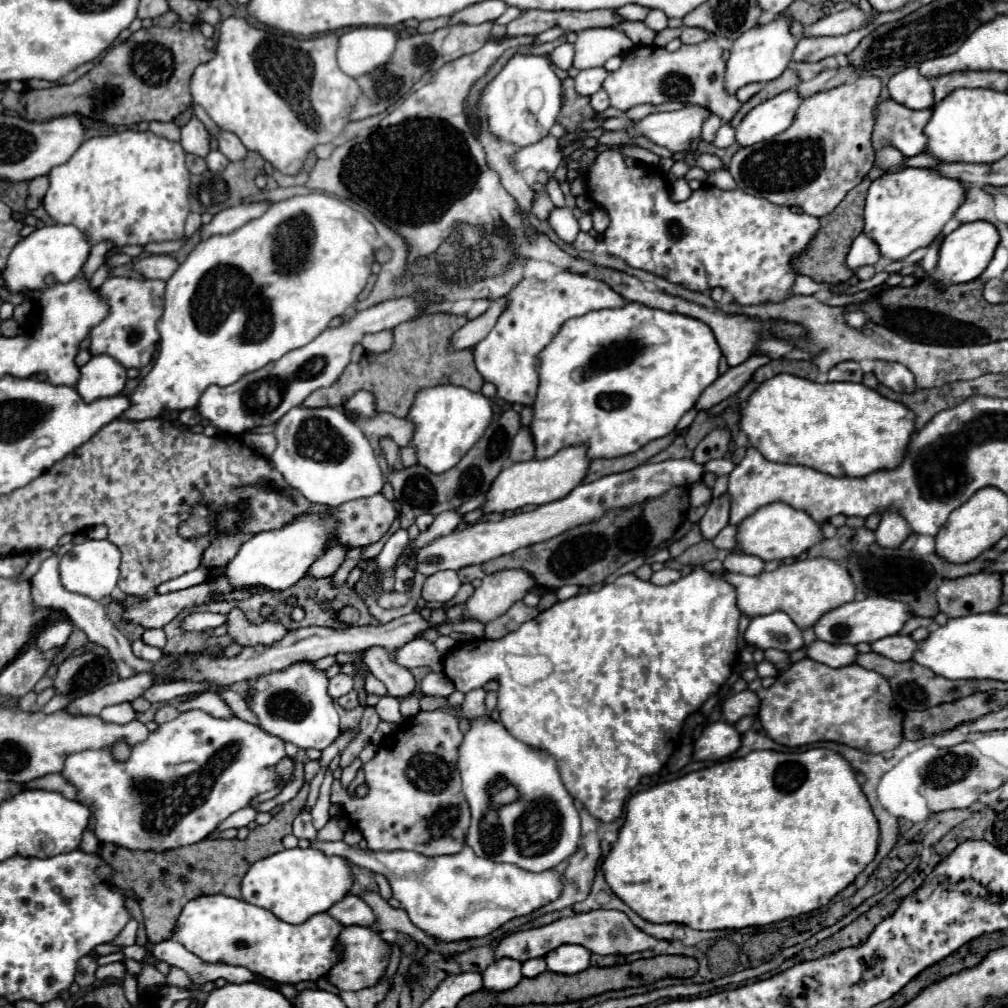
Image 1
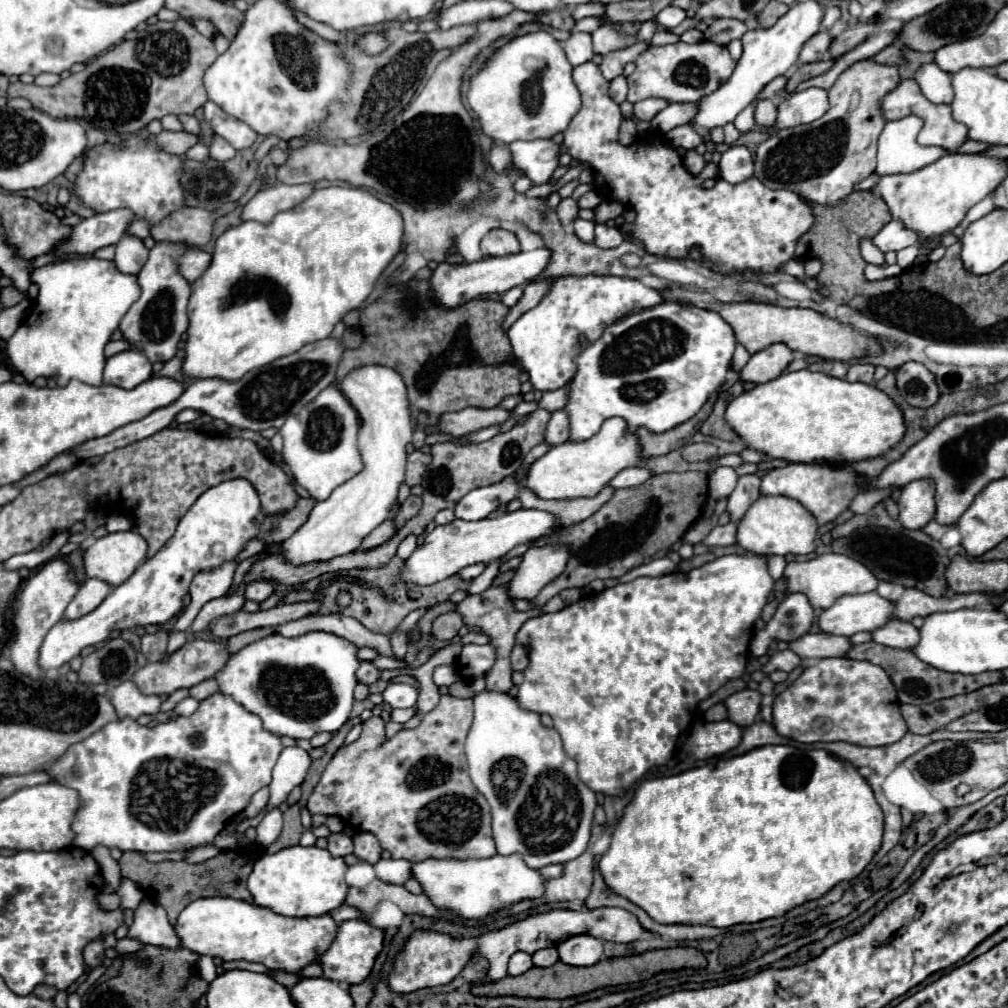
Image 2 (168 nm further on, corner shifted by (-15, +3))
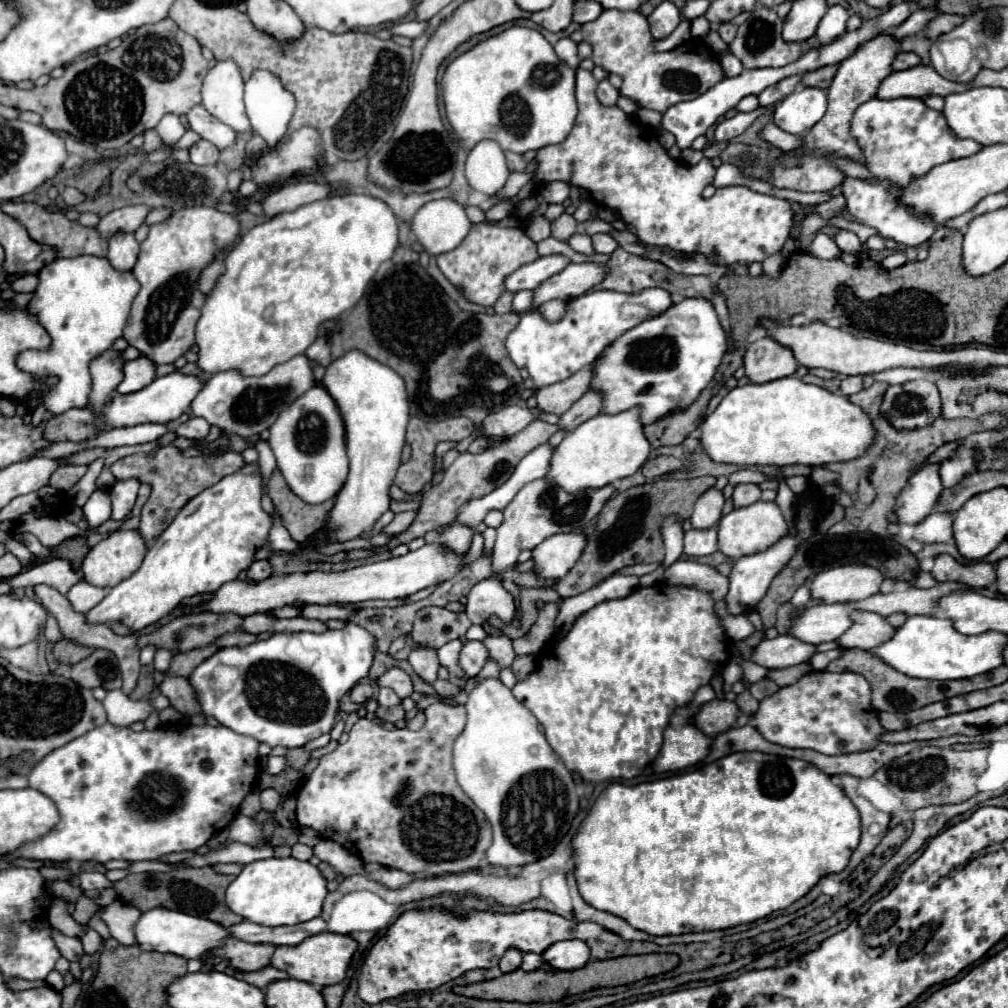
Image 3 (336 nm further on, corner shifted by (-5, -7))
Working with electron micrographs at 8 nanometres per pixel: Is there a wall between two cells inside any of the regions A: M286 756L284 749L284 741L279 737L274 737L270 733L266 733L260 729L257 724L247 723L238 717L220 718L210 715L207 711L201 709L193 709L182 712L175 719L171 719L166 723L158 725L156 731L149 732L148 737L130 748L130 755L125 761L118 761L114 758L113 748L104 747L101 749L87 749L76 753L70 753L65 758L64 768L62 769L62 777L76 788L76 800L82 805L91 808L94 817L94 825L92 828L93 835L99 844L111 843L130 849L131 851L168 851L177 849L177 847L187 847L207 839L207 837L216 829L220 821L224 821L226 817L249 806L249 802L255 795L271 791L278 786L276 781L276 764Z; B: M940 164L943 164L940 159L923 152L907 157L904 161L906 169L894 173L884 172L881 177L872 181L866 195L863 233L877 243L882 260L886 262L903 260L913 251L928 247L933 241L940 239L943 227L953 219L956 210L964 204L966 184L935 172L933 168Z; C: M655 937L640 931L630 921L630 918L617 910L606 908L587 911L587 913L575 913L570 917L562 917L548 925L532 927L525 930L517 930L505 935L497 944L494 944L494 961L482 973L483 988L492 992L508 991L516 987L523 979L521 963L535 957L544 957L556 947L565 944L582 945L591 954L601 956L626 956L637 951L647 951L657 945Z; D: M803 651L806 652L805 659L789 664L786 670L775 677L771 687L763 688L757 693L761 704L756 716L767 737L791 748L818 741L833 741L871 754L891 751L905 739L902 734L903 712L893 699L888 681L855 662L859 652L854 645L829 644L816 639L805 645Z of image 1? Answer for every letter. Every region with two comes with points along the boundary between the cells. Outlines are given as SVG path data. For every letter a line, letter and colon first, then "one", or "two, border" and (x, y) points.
A: one
B: two, border (906, 167), (919, 167), (932, 168)
C: two, border (496, 960), (508, 957), (515, 958), (520, 963)
D: two, border (806, 658), (809, 657), (817, 662), (823, 662), (833, 667), (855, 662)

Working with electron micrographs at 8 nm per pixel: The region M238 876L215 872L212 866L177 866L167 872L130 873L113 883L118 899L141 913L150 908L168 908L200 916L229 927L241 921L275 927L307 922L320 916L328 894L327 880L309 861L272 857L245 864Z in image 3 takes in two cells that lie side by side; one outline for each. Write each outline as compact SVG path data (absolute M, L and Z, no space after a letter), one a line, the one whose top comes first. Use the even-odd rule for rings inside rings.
M292 856L286 858L272 857L257 860L242 867L243 870L240 874L229 884L225 900L228 908L238 916L242 916L244 921L260 924L260 926L275 927L307 922L307 920L312 920L321 915L323 901L328 894L327 880L321 875L318 867L311 862L297 860Z
M177 866L176 869L167 872L130 873L127 877L113 883L112 887L118 895L118 899L137 908L141 913L150 908L168 908L185 912L191 916L200 916L213 923L229 927L244 921L228 908L225 894L229 884L233 882L233 875L225 875L215 872L212 866L187 867Z

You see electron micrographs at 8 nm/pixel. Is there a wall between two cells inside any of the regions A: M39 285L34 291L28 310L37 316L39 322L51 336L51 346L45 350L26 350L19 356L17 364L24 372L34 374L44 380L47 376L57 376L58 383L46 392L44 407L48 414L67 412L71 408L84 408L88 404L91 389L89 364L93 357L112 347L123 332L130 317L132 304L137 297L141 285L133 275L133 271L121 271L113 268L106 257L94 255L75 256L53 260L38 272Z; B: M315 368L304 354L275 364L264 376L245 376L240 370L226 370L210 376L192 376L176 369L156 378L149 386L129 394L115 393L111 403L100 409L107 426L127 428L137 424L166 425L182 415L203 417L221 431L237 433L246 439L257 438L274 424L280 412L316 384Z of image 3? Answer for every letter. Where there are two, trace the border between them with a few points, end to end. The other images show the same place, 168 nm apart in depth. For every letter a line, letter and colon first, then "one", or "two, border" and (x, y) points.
A: one
B: two, border (207, 376), (204, 385), (189, 406), (189, 413)

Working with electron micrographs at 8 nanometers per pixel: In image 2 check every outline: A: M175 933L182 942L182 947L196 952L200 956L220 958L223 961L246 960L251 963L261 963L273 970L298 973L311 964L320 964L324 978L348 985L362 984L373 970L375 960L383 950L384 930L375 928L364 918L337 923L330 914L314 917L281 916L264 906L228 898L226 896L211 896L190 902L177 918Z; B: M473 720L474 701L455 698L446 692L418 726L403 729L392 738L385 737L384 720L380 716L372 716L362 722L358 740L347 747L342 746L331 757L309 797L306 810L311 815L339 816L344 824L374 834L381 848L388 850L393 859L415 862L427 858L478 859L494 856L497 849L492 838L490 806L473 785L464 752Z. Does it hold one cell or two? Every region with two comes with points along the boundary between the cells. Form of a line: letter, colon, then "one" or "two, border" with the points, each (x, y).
A: two, border (338, 923), (336, 935), (330, 946), (318, 959), (319, 962)
B: one

